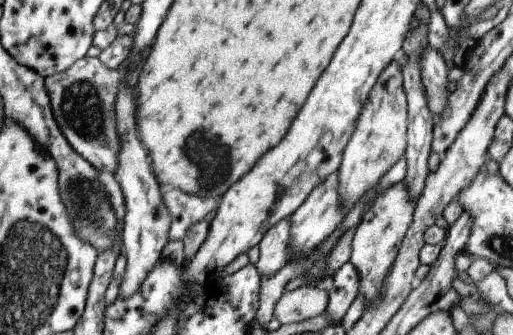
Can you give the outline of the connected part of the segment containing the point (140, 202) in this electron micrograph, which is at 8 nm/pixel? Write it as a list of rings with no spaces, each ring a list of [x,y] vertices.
[[[124,82],[116,98],[116,128],[120,134],[120,156],[116,180],[124,195],[126,214],[123,220],[123,251],[126,256],[125,274],[120,284],[118,296],[128,298],[138,292],[140,284],[150,270],[158,264],[161,252],[171,232],[172,214],[162,202],[160,184],[152,171],[151,158],[137,133],[136,102],[132,100],[132,90]]]

